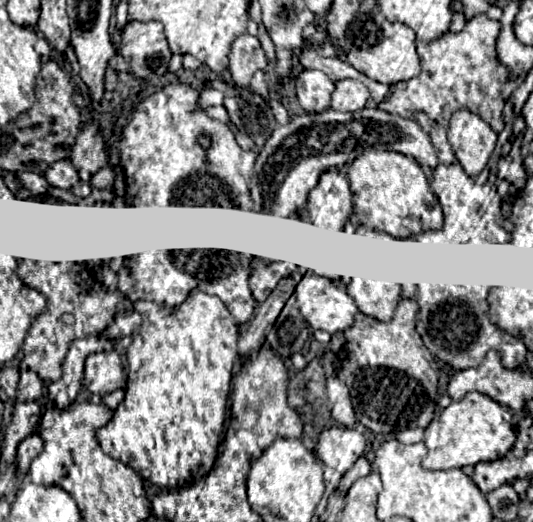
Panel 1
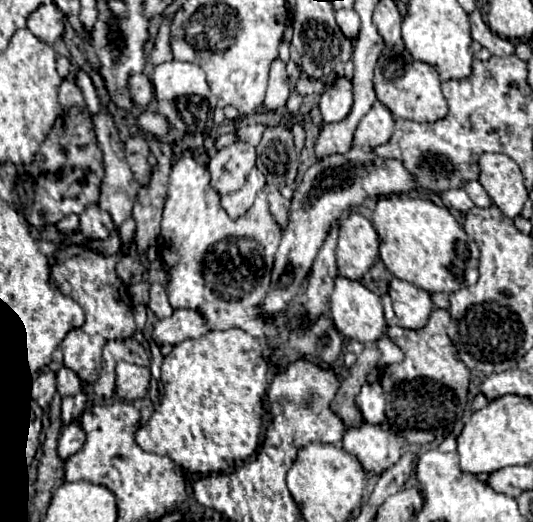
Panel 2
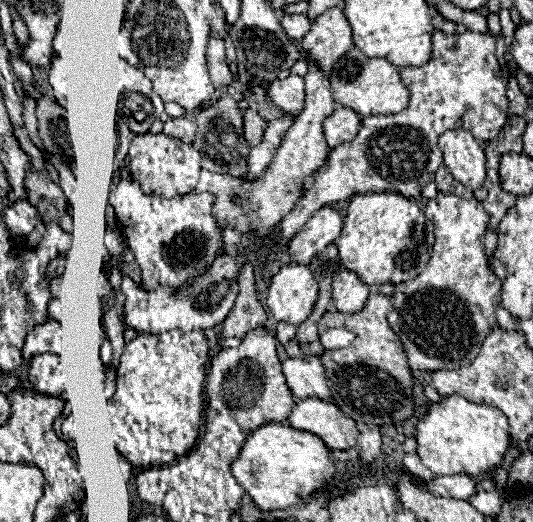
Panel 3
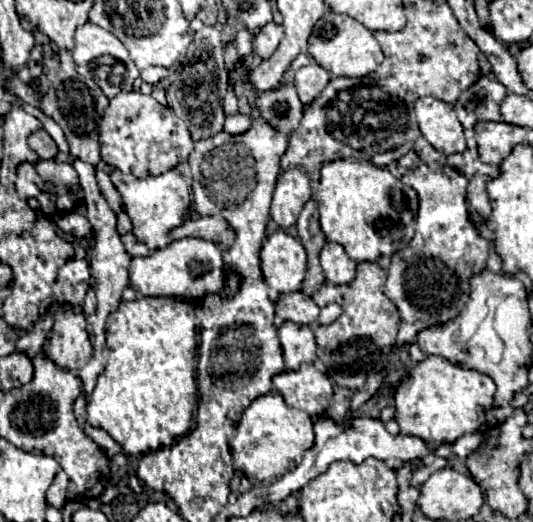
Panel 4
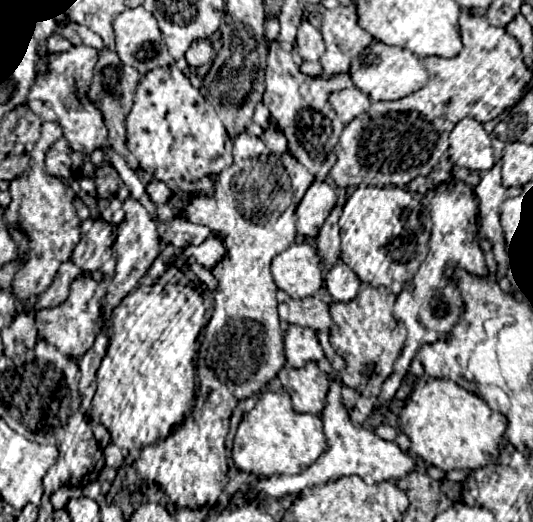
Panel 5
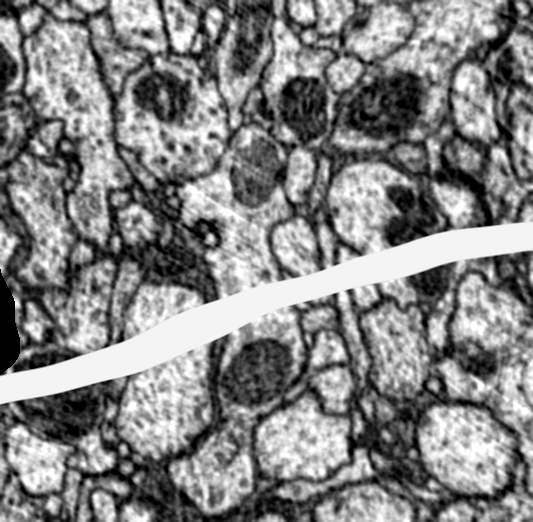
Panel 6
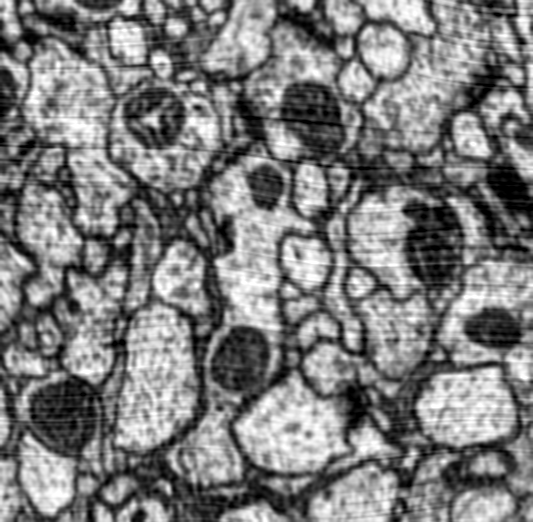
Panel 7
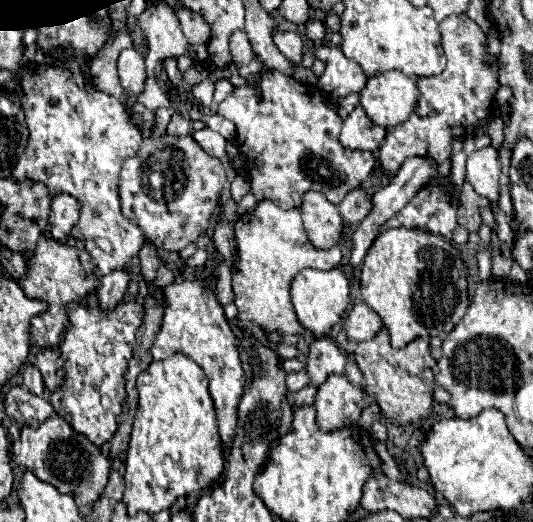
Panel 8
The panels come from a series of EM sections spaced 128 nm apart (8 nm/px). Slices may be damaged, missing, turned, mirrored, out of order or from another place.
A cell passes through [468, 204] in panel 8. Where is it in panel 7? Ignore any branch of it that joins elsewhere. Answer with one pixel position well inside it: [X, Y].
[462, 172]

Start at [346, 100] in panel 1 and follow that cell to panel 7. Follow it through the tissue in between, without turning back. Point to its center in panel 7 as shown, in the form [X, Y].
[355, 82]

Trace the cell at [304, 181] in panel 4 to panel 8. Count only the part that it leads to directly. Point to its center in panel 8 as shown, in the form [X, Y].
[323, 224]

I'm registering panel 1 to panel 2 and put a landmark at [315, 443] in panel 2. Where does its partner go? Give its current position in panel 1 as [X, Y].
[275, 437]

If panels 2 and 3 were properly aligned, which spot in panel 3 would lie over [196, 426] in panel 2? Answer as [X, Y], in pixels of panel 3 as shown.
[143, 418]

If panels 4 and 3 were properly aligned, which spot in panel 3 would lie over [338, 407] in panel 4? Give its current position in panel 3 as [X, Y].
[356, 432]

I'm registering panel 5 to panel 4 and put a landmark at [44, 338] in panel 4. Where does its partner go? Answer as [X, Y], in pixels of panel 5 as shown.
[49, 319]

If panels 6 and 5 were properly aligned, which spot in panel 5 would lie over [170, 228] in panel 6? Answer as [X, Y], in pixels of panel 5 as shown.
[171, 234]

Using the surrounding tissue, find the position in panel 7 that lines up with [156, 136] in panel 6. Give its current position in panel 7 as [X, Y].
[153, 151]

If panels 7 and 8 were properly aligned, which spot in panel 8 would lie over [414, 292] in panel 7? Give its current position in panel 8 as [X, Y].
[416, 334]

